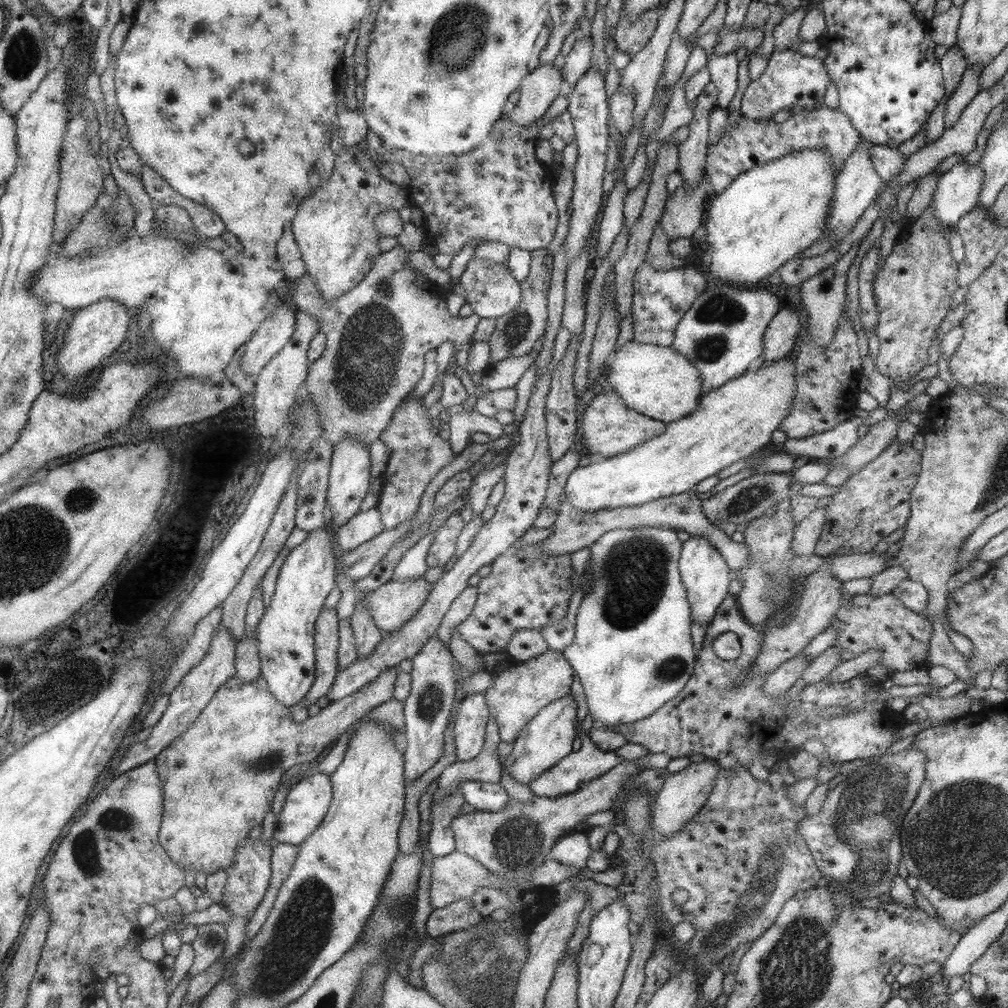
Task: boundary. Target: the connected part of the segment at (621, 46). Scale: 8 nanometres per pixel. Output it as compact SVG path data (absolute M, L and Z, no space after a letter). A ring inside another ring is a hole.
M649 7L636 19L632 19L620 11L613 37L616 50L624 52L627 56L635 56L651 38L660 13L659 7Z

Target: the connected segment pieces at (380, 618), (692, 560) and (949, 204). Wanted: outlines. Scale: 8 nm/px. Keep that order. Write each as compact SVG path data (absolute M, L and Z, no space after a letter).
M423 577L392 579L369 592L365 606L380 632L396 632L421 608L431 588Z
M689 535L687 540L682 543L678 561L679 578L685 586L685 598L687 598L689 612L691 612L691 622L701 624L703 628L709 626L715 610L727 596L731 577L725 560L707 540L708 538L703 535Z
M958 162L938 176L932 193L933 218L955 226L957 220L975 207L982 185L983 169L979 163Z

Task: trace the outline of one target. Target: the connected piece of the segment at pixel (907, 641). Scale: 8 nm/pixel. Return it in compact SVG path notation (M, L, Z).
M891 594L873 598L867 595L856 595L851 597L849 602L844 600L839 602L839 609L833 613L833 619L831 619L827 628L833 628L837 631L838 636L834 638L832 646L840 650L840 662L856 657L866 650L875 649L882 654L881 658L878 658L878 664L883 664L883 666L887 666L897 673L924 667L928 656L928 644L932 635L930 620L923 617L923 614L908 610L902 605L902 602L897 601L897 598L893 598Z

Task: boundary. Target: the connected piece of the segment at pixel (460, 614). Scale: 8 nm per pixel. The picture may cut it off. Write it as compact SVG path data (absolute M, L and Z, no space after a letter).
M467 586L461 594L450 604L449 609L445 612L440 626L436 631L436 637L444 645L448 643L449 635L455 632L457 625L465 621L469 612L473 609L474 602L477 598L477 588Z

